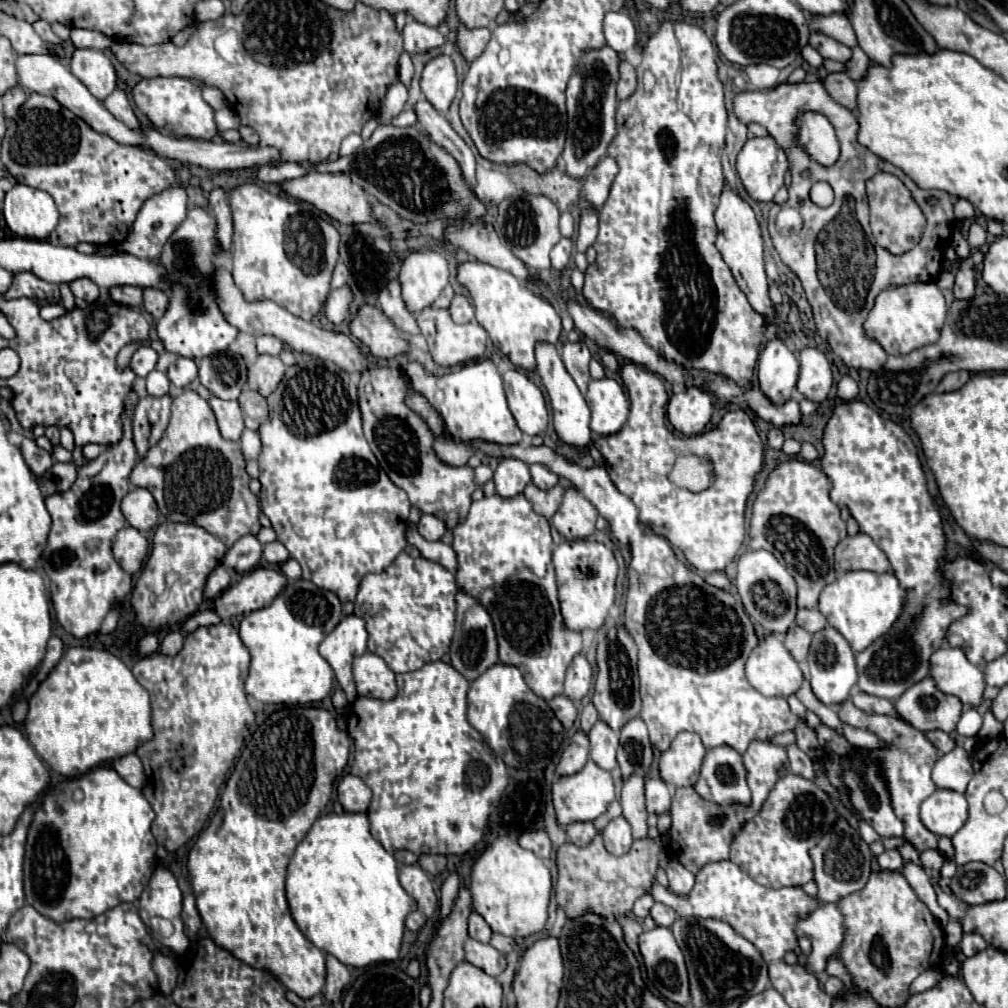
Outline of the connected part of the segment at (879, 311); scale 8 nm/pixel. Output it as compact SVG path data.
M915 283L879 293L865 325L869 335L883 345L887 355L903 355L911 353L911 349L935 343L939 339L945 315L947 315L947 303L939 287L935 283Z

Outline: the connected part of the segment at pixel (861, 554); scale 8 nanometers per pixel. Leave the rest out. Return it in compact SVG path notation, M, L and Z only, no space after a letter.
M857 533L855 537L845 537L835 547L837 575L843 575L847 571L859 571L859 569L873 571L873 573L889 571L887 555L865 533Z

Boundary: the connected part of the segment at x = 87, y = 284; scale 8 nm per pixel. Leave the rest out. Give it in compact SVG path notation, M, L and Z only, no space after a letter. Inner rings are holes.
M77 279L77 281L71 281L69 285L75 295L77 307L87 307L87 305L95 303L99 297L99 287L91 279Z

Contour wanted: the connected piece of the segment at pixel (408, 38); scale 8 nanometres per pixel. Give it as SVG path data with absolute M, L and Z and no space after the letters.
M407 19L403 27L403 49L411 55L429 51L433 47L439 47L445 43L445 37L435 29L425 23L419 23L415 19Z

